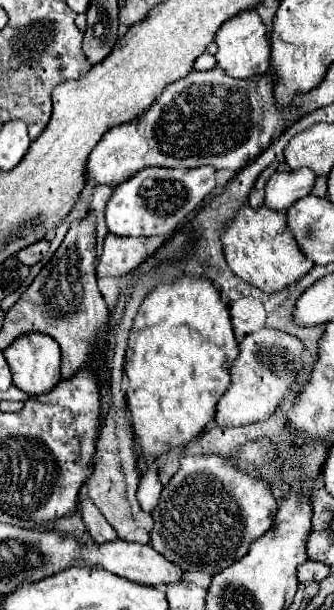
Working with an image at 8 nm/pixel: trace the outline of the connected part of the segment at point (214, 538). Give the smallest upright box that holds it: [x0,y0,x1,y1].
[151,455,277,575]

